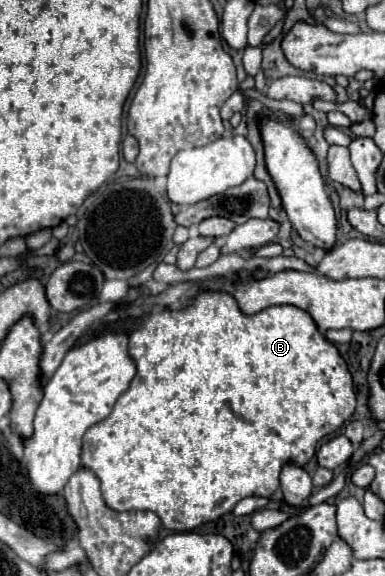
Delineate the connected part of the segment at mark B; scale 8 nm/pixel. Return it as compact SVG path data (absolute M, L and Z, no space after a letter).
M199 291L185 307L181 309L163 309L151 313L145 323L129 335L129 355L137 363L137 375L131 381L131 387L117 399L113 411L103 421L95 423L83 435L83 453L81 465L97 473L101 481L101 493L105 503L115 511L153 511L159 515L161 523L169 531L191 531L203 523L215 521L221 515L233 511L233 507L249 495L271 497L279 487L279 473L283 465L291 463L303 467L313 455L317 443L343 427L343 423L355 411L355 393L353 379L347 369L345 359L337 347L327 341L317 329L311 315L293 305L273 305L255 315L245 315L237 299L227 291Z

